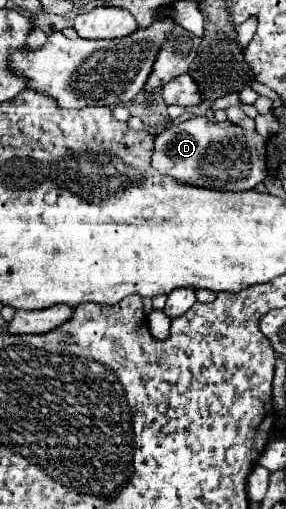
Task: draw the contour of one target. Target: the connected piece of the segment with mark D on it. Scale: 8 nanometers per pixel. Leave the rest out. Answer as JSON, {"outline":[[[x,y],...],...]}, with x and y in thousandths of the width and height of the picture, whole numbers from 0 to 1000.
{"outline":[[[671,230],[643,242],[594,246],[573,261],[538,273],[538,301],[531,301],[531,328],[587,348],[608,348],[629,360],[720,367],[748,375],[874,375],[888,371],[923,348],[937,344],[930,332],[930,277],[895,257],[860,257],[804,238],[762,242],[727,230]]]}

